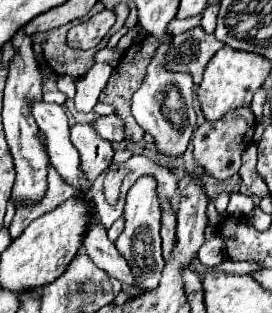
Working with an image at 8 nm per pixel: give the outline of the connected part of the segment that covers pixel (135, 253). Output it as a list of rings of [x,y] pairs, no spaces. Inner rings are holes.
[[[142,175],[128,191],[126,195],[126,205],[124,205],[124,231],[120,233],[120,237],[116,239],[116,247],[118,251],[124,255],[124,259],[128,259],[136,279],[140,281],[140,285],[136,287],[136,291],[130,293],[130,297],[136,297],[144,291],[156,289],[162,269],[164,269],[164,259],[162,259],[162,251],[160,251],[160,197],[156,193],[156,179],[150,175]]]

